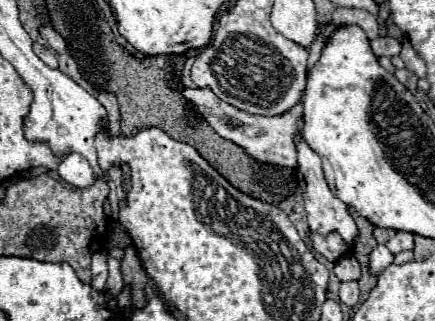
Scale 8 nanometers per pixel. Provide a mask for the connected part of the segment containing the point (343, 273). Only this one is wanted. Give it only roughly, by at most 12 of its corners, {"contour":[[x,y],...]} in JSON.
{"contour":[[346,254],[336,262],[338,280],[358,280],[356,258]]}

